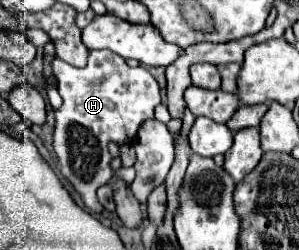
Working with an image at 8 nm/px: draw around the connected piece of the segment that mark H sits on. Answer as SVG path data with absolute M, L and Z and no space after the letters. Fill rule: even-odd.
M106 49L90 51L87 65L82 69L60 61L56 55L51 66L58 81L58 93L64 101L62 107L54 111L56 127L52 143L60 171L82 195L84 205L94 213L102 213L104 207L96 199L96 189L106 185L114 175L108 143L132 143L138 127L154 117L154 107L160 103L158 83L146 67L130 67L120 55Z

